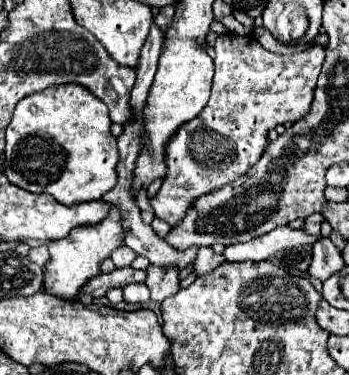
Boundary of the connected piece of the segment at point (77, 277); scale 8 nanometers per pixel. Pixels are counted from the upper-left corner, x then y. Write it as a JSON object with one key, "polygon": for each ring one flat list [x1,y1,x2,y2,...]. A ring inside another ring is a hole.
{"polygon":[[110,205,110,215,94,225,94,227,76,227,74,231,70,231,70,235,66,239,60,241,50,241,48,249,50,249,50,261,44,267,44,287,50,295,56,295,60,299,72,301,76,299,80,287,100,275,100,267,98,263,106,257,110,257,110,253,114,249,118,249,124,243,124,229,122,229,122,217,118,213,118,209,114,205]]}

